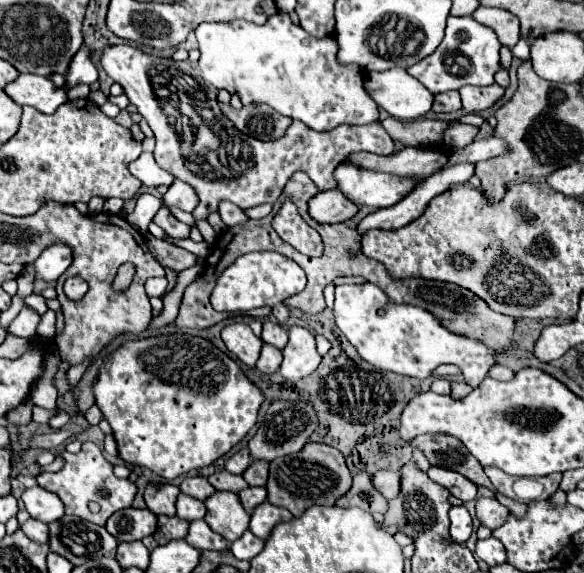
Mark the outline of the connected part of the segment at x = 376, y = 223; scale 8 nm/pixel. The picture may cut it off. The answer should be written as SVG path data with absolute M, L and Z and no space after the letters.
M466 163L466 165L454 165L434 177L428 177L420 183L414 185L412 191L408 191L408 195L388 207L388 209L378 209L370 215L366 215L360 225L358 225L358 233L366 235L370 229L400 229L408 223L412 223L414 219L418 219L426 205L440 193L448 191L450 185L458 185L458 183L466 183L470 181L470 177L474 175L474 163Z

